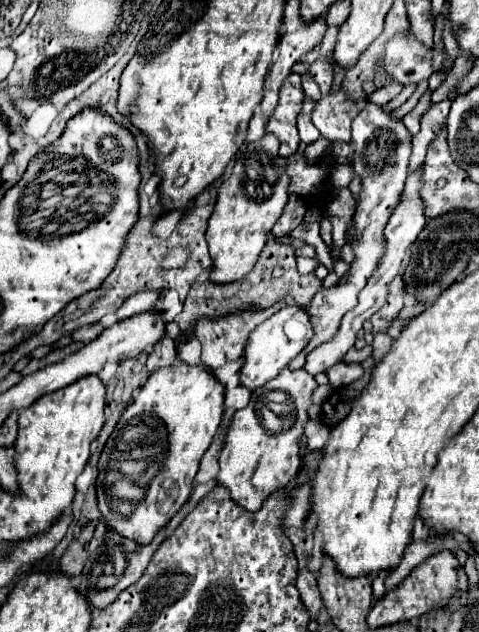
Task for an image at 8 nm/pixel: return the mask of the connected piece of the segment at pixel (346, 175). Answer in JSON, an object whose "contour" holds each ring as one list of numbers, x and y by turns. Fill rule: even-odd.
{"contour":[[350,160,346,164,342,164,342,166,334,166,334,172,332,172,330,178,332,178,332,184,336,188,346,188,350,184,350,180,354,178,354,170,352,170]]}

